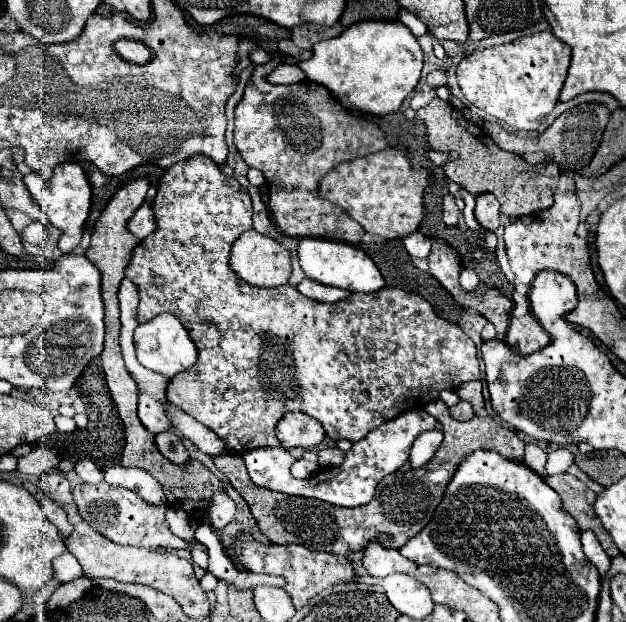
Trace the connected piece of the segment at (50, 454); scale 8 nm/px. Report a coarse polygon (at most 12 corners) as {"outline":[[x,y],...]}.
{"outline":[[39,446],[17,460],[17,470],[41,476],[55,468],[59,456],[53,448]]}

